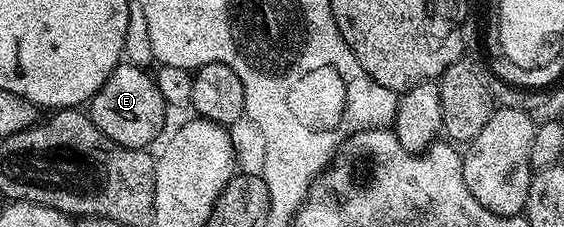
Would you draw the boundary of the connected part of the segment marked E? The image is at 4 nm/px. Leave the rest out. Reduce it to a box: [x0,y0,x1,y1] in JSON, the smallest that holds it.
[87,61,167,148]

